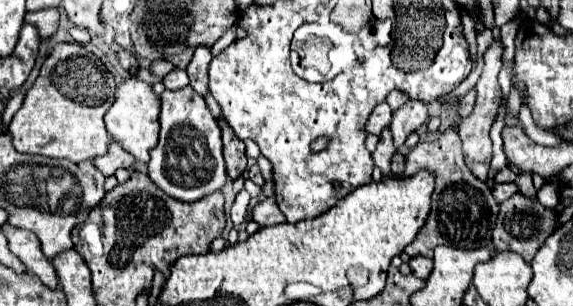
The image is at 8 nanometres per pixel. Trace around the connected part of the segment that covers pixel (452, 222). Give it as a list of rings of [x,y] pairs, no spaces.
[[[456,125],[448,127],[440,135],[440,139],[422,143],[422,145],[416,145],[414,149],[410,149],[410,153],[406,155],[404,175],[410,177],[420,169],[432,171],[434,179],[436,179],[436,187],[432,193],[432,211],[430,211],[424,227],[418,231],[418,237],[410,245],[406,245],[404,251],[410,257],[414,257],[414,255],[432,257],[434,247],[438,247],[438,245],[448,245],[448,247],[458,247],[458,249],[492,247],[490,231],[494,229],[494,223],[496,223],[498,201],[490,195],[490,187],[468,171],[464,157],[462,157]]]

